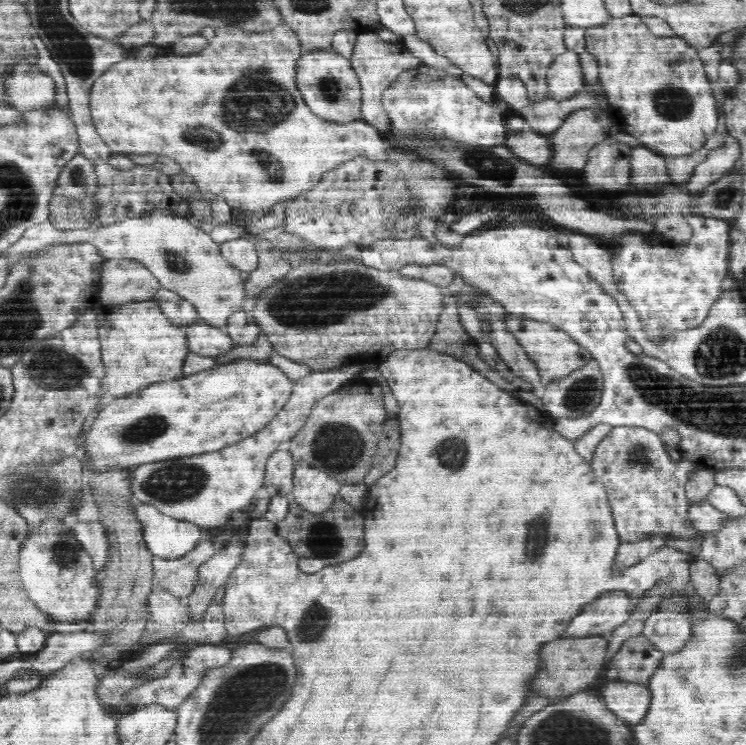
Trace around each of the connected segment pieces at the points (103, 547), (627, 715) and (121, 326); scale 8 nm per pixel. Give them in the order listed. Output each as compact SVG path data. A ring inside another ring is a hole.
M78 521L71 527L70 531L72 531L74 539L92 557L96 570L104 566L106 558L108 558L108 541L106 541L104 528L99 522Z
M608 681L600 690L600 697L629 726L644 720L653 703L653 692L648 684Z
M153 299L136 304L116 306L116 310L106 312L100 320L99 339L102 342L102 362L106 368L102 400L104 405L116 399L136 394L146 386L166 383L184 376L184 363L188 353L187 332L184 327L174 326Z

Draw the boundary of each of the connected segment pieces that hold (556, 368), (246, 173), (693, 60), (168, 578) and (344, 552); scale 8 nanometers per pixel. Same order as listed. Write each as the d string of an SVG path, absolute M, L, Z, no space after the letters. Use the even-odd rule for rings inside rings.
M507 315L504 322L504 331L508 331L522 347L524 353L528 355L528 358L536 363L542 378L548 384L564 380L564 377L579 371L593 360L593 354L587 348L580 346L566 332L562 332L548 323L538 323L528 318Z
M285 21L264 32L220 28L218 36L209 40L209 46L201 52L186 56L128 56L112 64L112 68L106 68L104 74L96 77L96 82L92 84L88 111L96 132L112 153L170 157L185 174L191 176L200 192L209 194L211 198L222 196L233 216L242 216L244 220L264 218L272 214L274 204L289 201L300 192L312 188L326 170L338 166L340 162L358 154L384 158L384 141L379 136L380 130L364 119L340 124L326 122L316 114L312 116L312 109L305 103L297 85L297 64L302 55L304 49L298 33ZM234 90L246 90L244 94L250 104L236 104Z
M636 14L614 17L606 24L587 27L586 38L586 50L594 53L600 63L599 80L607 92L607 113L614 122L615 131L631 134L642 146L654 148L665 156L692 154L694 150L700 150L708 138L716 136L720 106L694 46L676 36L658 38L650 34Z
M204 538L186 555L165 559L153 558L153 571L162 589L172 596L186 600L199 581L199 568L216 554L214 545Z
M340 495L335 498L332 508L321 515L306 512L292 500L286 518L281 521L277 524L279 535L289 540L297 555L324 559L326 567L356 558L365 545L362 511L348 504Z

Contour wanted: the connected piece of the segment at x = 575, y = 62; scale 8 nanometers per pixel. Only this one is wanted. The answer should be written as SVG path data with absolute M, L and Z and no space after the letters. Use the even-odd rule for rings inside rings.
M568 49L556 56L548 71L549 97L564 100L584 87L585 78L580 55Z

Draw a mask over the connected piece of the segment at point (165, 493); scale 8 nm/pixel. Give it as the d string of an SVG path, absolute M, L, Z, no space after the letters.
M352 364L350 367L326 372L313 371L300 380L292 382L293 390L274 420L262 430L257 431L256 434L239 440L224 450L136 465L133 468L134 480L132 483L135 498L144 504L155 506L166 516L178 520L188 520L203 529L224 525L232 512L244 511L254 504L256 492L264 486L265 468L272 452L286 446L304 428L316 403L319 403L325 396L338 391L343 384L353 380L354 376L359 376L362 369L361 365Z

